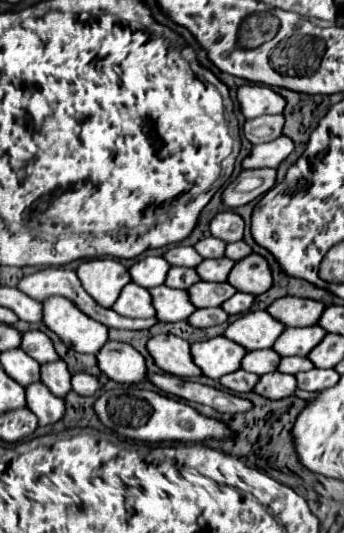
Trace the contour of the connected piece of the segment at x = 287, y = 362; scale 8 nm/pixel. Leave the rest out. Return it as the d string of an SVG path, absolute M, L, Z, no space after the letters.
M294 355L294 357L282 357L282 361L280 361L280 365L278 365L276 371L294 375L294 373L300 373L300 371L308 371L312 367L314 365L312 365L312 361L308 357L296 357Z

